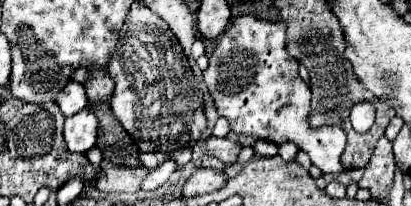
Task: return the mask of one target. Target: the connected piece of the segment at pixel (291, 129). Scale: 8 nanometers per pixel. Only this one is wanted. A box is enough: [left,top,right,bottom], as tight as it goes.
[203,17,345,173]

